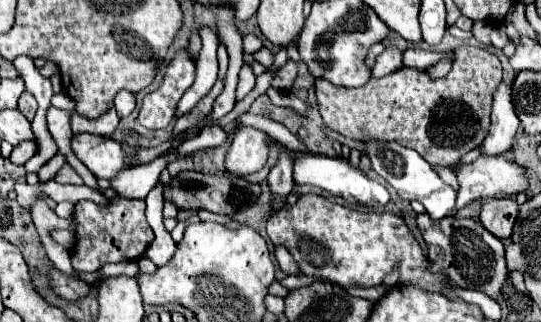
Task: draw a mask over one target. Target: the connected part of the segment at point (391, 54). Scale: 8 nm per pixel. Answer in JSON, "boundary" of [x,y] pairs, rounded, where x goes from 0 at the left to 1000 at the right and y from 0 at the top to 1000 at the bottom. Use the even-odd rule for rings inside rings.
{"boundary":[[[717,140],[710,152],[710,165],[699,177],[699,189],[688,214],[688,239],[710,239],[717,227],[728,227],[739,208],[743,208],[743,152]]]}

